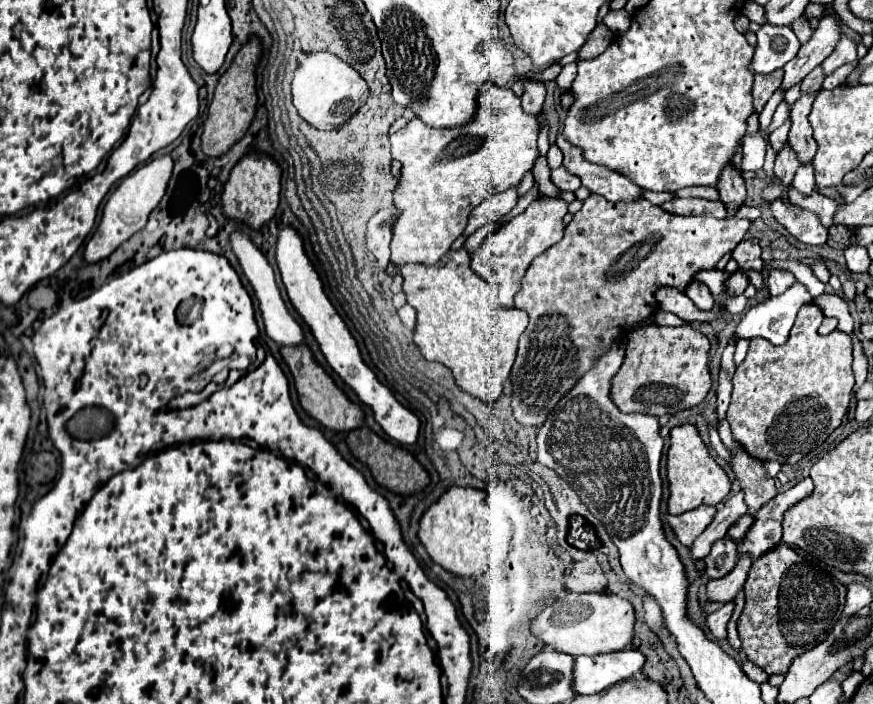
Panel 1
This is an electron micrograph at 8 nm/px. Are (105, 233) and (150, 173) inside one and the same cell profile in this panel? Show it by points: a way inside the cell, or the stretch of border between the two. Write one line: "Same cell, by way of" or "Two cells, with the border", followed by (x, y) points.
Same cell, by way of (108, 224)

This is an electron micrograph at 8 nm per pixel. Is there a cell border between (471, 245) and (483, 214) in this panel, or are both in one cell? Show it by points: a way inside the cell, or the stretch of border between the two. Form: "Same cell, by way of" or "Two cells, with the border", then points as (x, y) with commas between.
Two cells, with the border (468, 236), (472, 235), (472, 233), (475, 233), (480, 227), (501, 222)

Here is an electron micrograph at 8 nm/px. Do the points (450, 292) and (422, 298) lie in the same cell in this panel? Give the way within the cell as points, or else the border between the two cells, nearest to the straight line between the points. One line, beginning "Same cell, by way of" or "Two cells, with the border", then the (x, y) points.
Same cell, by way of (436, 292)

